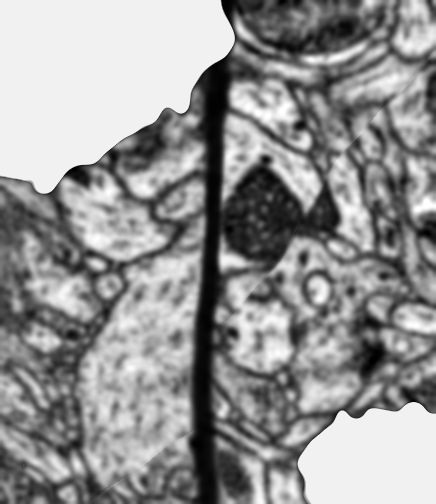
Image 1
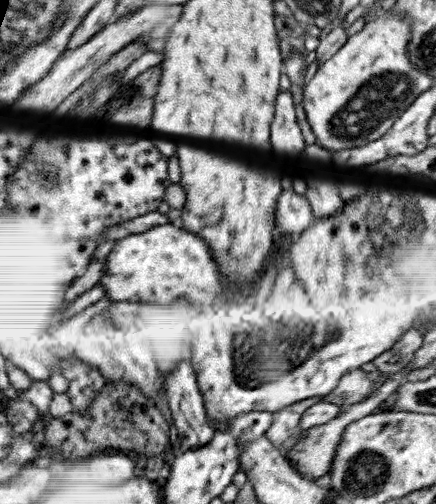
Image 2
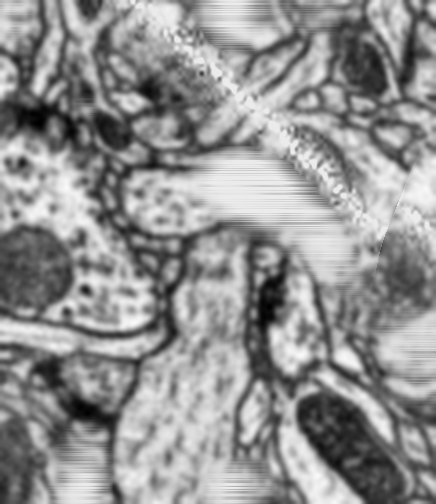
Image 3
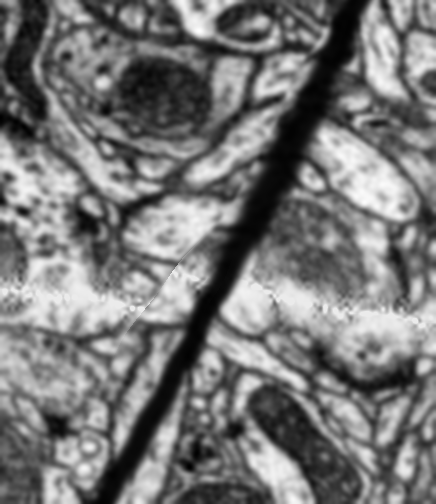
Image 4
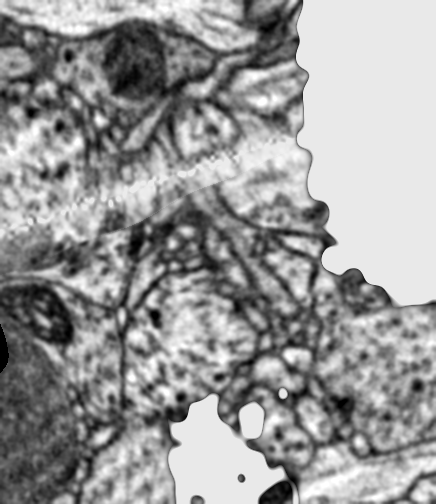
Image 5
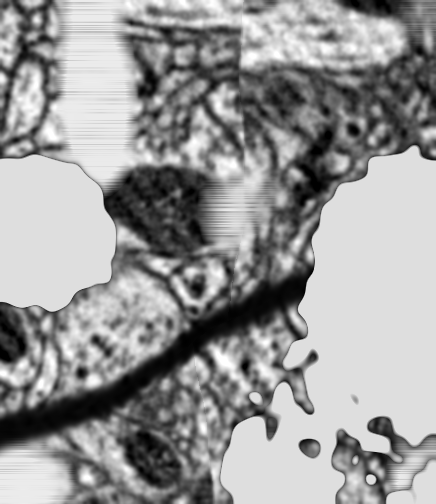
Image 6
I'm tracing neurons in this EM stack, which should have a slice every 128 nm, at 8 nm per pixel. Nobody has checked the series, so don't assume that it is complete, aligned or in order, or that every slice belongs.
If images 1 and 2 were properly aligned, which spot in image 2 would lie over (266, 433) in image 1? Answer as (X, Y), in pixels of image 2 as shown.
(381, 159)

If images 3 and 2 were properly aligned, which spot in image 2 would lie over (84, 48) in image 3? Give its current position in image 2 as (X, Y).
(16, 406)

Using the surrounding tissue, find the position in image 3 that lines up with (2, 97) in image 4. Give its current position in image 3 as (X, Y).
(55, 83)

